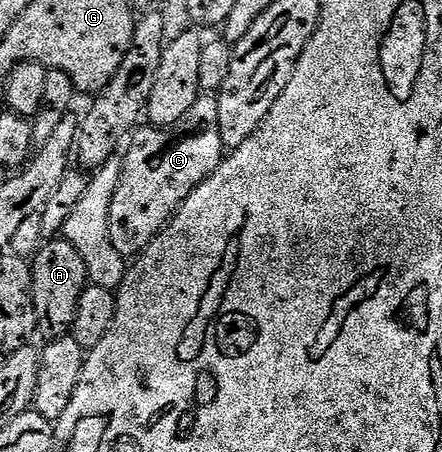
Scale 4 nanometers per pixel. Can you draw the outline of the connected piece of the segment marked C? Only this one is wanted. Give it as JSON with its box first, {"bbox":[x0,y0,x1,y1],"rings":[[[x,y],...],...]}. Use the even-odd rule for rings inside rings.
{"bbox":[106,94,226,257],"rings":[[[201,94],[190,113],[173,127],[141,126],[131,136],[131,143],[132,148],[123,152],[124,164],[112,187],[106,218],[114,249],[125,257],[139,257],[168,226],[192,190],[210,178],[226,157],[222,129],[218,129],[217,96]]]}

